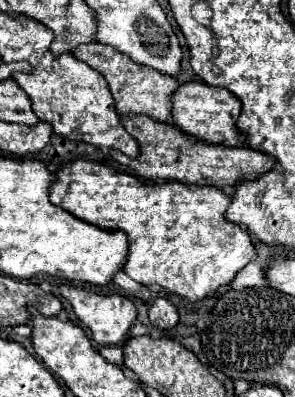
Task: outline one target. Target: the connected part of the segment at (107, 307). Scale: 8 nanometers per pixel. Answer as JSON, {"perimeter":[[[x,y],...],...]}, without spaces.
{"perimeter":[[[58,285],[60,295],[70,301],[76,317],[90,329],[92,339],[104,347],[104,345],[118,345],[126,339],[130,325],[136,319],[136,307],[134,303],[118,293],[110,293],[110,295],[102,295],[102,293],[94,293],[88,289],[80,289],[80,287],[72,287],[72,285]]]}

